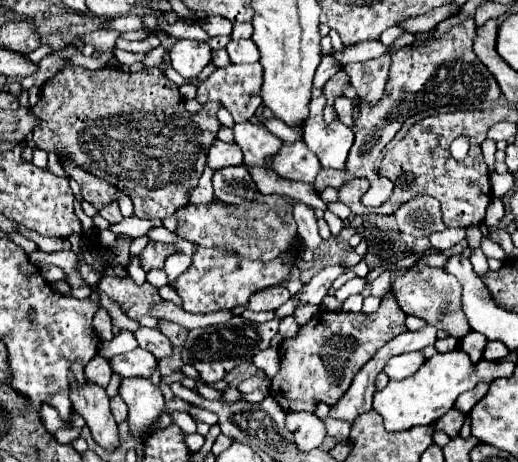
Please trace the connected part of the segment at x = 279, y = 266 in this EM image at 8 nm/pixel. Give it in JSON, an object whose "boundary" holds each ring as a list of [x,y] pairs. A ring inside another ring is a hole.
{"boundary":[[[197,246],[191,268],[183,272],[173,286],[179,290],[179,296],[183,300],[183,310],[191,314],[231,310],[235,306],[247,304],[249,296],[253,292],[259,292],[261,288],[269,288],[273,284],[285,284],[289,280],[289,270],[293,268],[293,264],[289,264],[289,258],[291,254],[285,254],[279,256],[279,260],[261,262],[261,260],[247,260],[221,250]]]}

